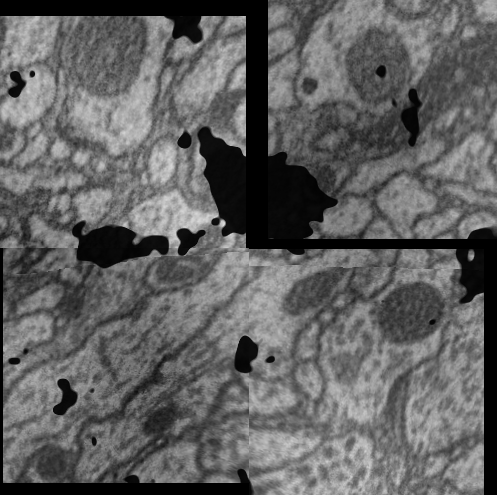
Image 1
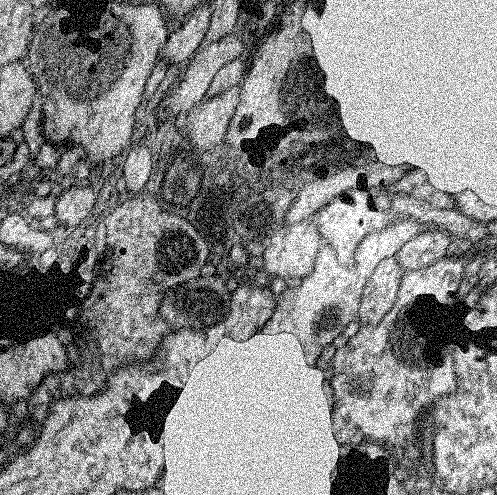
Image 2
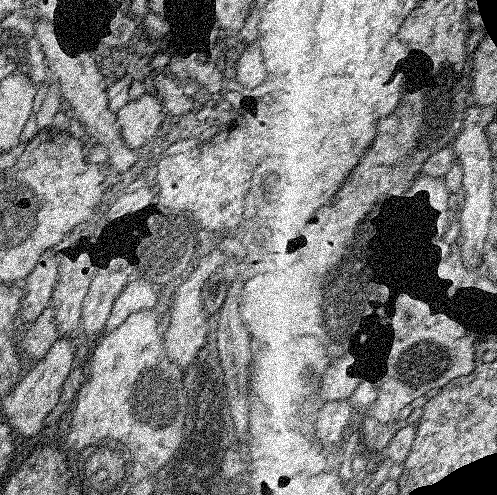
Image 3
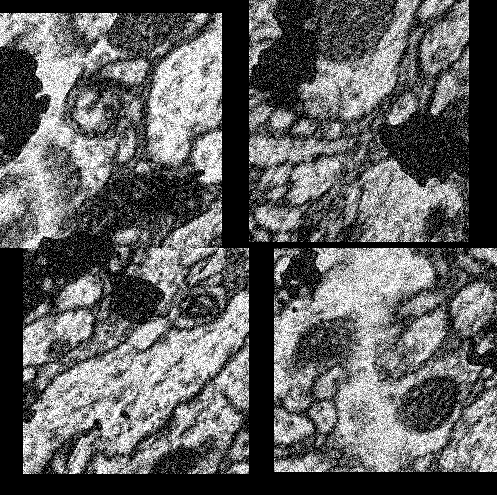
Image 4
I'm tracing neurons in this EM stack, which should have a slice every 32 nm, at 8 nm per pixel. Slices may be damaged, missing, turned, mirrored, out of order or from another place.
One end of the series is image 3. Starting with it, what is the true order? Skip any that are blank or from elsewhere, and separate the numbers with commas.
3, 4, 1, 2

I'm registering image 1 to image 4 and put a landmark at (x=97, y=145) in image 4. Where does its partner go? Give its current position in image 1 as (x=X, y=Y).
(x=420, y=25)

